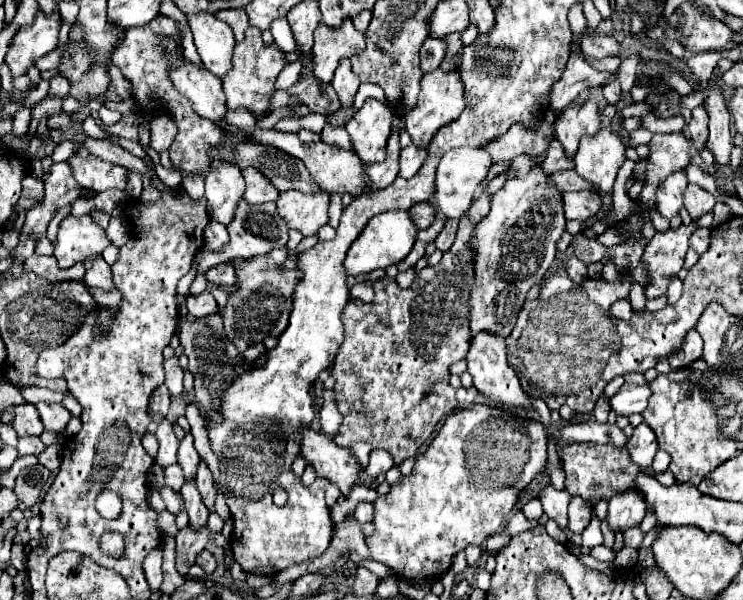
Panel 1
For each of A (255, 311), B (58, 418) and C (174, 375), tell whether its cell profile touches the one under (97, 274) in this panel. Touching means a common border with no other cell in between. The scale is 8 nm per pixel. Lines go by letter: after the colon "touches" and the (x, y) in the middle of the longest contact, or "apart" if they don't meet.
A: apart
B: apart
C: apart

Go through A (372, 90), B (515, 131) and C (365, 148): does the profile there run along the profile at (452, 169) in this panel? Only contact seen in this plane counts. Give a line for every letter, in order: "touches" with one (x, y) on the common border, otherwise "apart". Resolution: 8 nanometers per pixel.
A: apart
B: touches (488, 154)
C: apart

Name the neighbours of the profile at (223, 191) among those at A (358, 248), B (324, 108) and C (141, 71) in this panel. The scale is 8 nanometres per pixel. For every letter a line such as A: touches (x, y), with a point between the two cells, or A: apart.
A: apart
B: apart
C: touches (210, 166)

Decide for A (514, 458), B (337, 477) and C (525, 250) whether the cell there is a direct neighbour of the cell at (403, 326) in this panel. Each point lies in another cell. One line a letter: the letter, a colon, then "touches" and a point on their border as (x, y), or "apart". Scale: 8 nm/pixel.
A: touches (444, 420)
B: touches (351, 454)
C: touches (474, 280)

